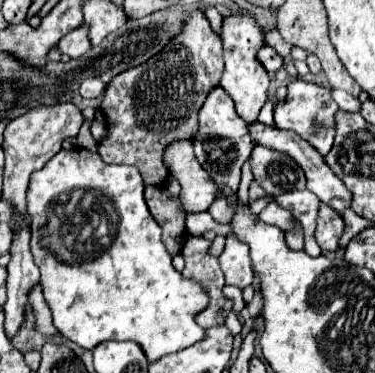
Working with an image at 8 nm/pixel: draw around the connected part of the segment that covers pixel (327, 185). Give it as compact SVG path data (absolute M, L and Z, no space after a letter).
M254 123L250 125L250 135L254 139L254 143L262 145L262 147L268 147L268 149L276 149L276 151L282 151L286 155L290 155L306 173L306 179L308 179L308 189L318 195L318 199L326 205L330 205L334 211L338 211L338 215L342 217L342 213L346 209L350 209L352 205L352 193L348 191L348 187L344 187L344 183L334 175L334 171L324 163L324 157L312 147L308 145L304 139L300 139L296 133L292 131L282 131L278 127L268 127L268 125L262 125L262 123Z

